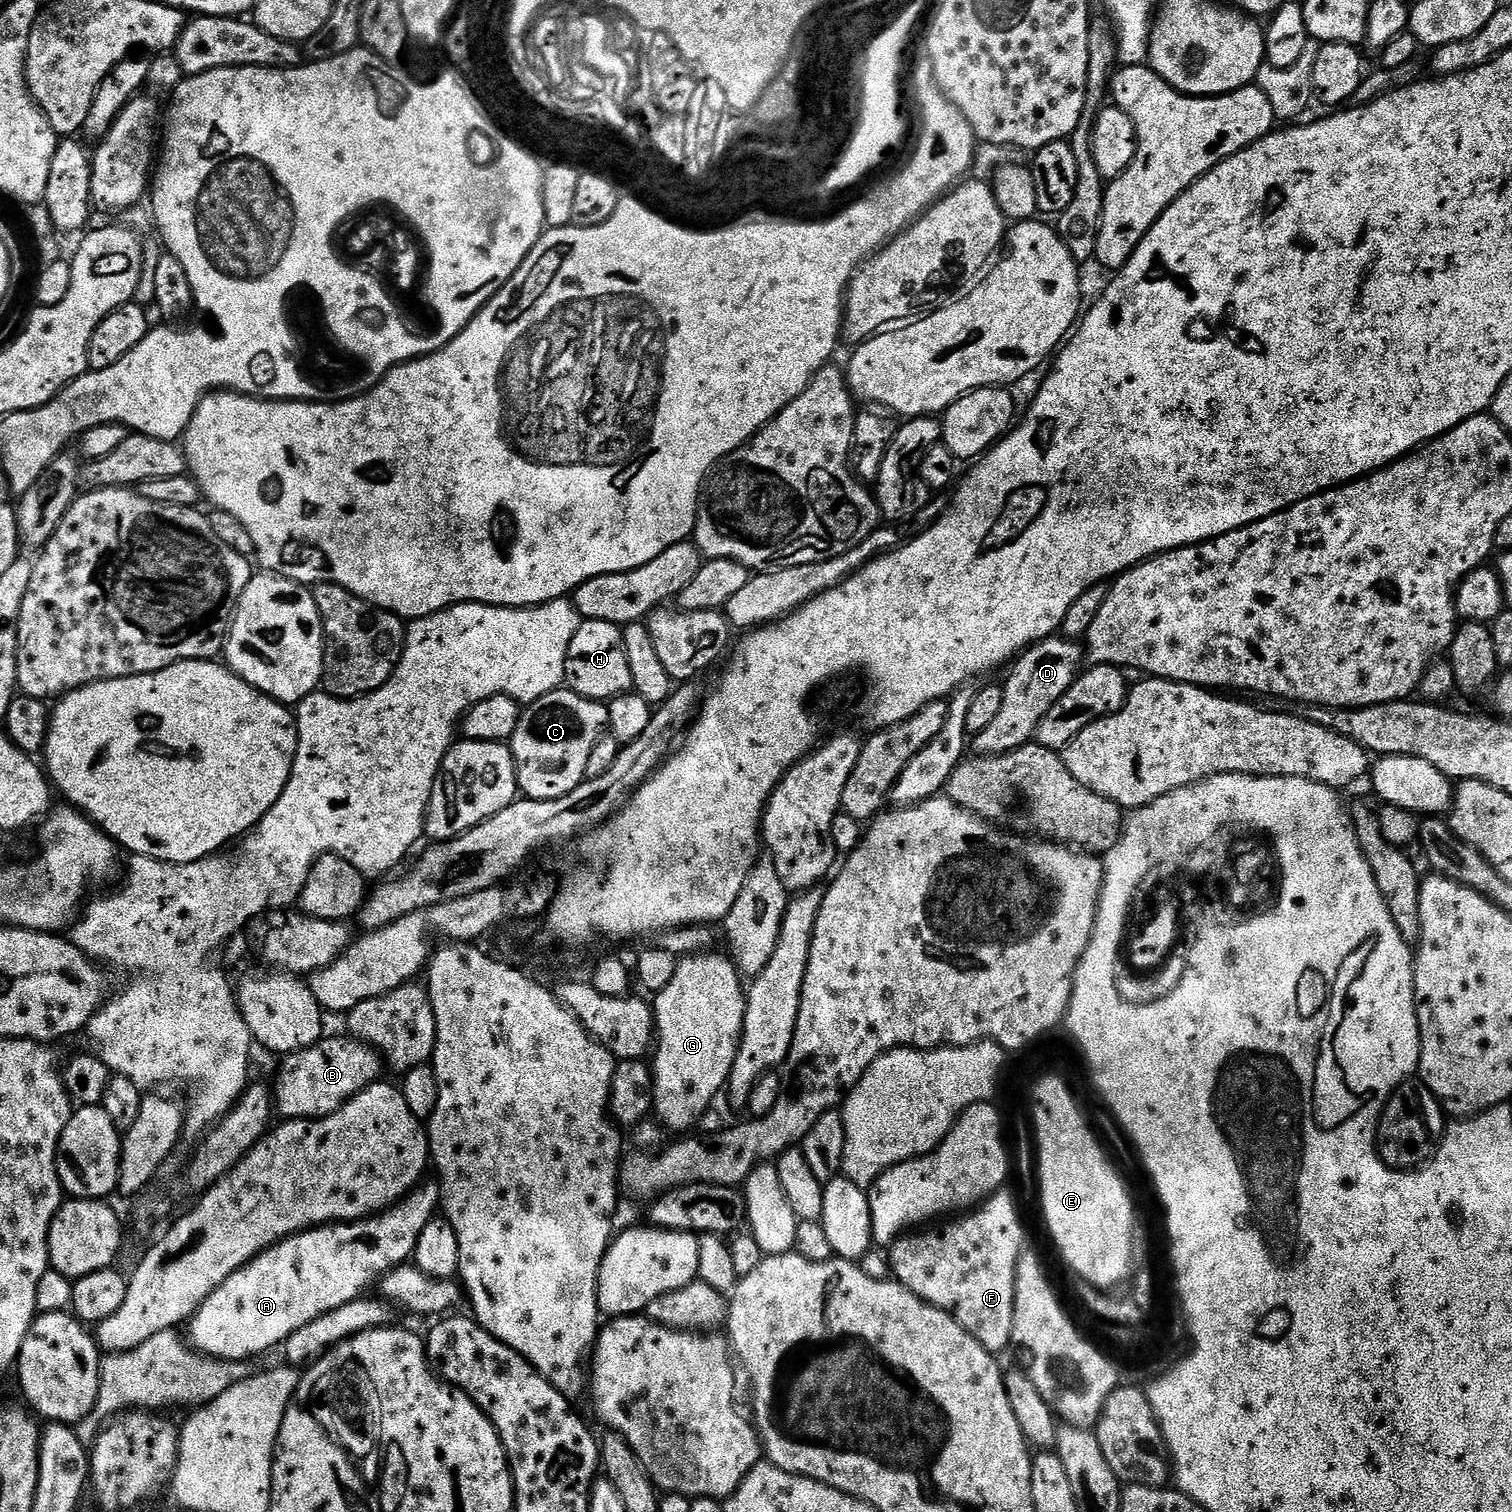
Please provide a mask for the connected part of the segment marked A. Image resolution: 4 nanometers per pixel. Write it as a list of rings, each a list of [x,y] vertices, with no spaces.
[[[421,1183],[412,1189],[399,1204],[377,1214],[367,1220],[353,1220],[338,1224],[325,1224],[318,1228],[310,1228],[281,1240],[272,1248],[255,1256],[245,1268],[238,1269],[192,1316],[186,1325],[186,1340],[191,1347],[205,1356],[216,1360],[251,1361],[251,1356],[260,1356],[271,1348],[279,1349],[284,1341],[294,1334],[294,1330],[302,1330],[316,1318],[338,1310],[350,1302],[361,1299],[368,1287],[375,1285],[378,1278],[392,1269],[407,1265],[413,1259],[418,1237],[426,1230],[426,1222],[437,1215],[442,1204],[442,1193],[435,1183]]]

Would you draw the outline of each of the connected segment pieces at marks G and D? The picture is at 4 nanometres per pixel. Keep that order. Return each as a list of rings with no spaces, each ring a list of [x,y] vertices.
[[[697,954],[683,957],[676,965],[670,986],[666,986],[666,990],[655,993],[654,996],[656,1038],[654,1055],[650,1060],[654,1116],[657,1116],[655,1119],[665,1129],[668,1127],[672,1132],[680,1132],[676,1134],[687,1133],[684,1132],[687,1128],[694,1127],[707,1114],[712,1099],[719,1092],[721,1095],[725,1091],[728,1075],[734,1066],[734,1058],[740,1045],[744,1011],[748,1005],[746,984],[740,969],[727,955],[716,955]]]
[[[1049,638],[1031,645],[1011,665],[1012,673],[1009,674],[1008,681],[1003,681],[1002,684],[1002,710],[998,718],[994,718],[994,722],[990,722],[986,730],[982,730],[982,734],[971,737],[971,751],[978,756],[1001,756],[1029,743],[1035,737],[1044,715],[1060,701],[1066,690],[1070,690],[1070,686],[1080,675],[1085,660],[1085,649],[1077,641],[1067,638]]]

